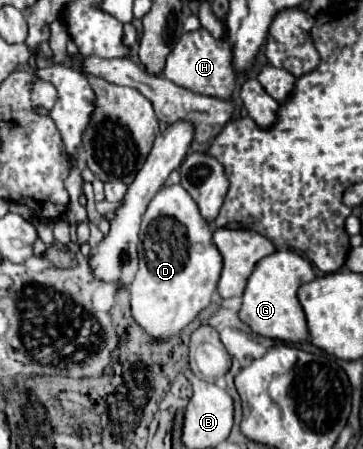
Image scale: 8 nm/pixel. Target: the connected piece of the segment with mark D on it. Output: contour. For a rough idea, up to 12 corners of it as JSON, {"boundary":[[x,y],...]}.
{"boundary":[[181,187],[141,221],[135,321],[171,337],[211,303],[223,269]]}

